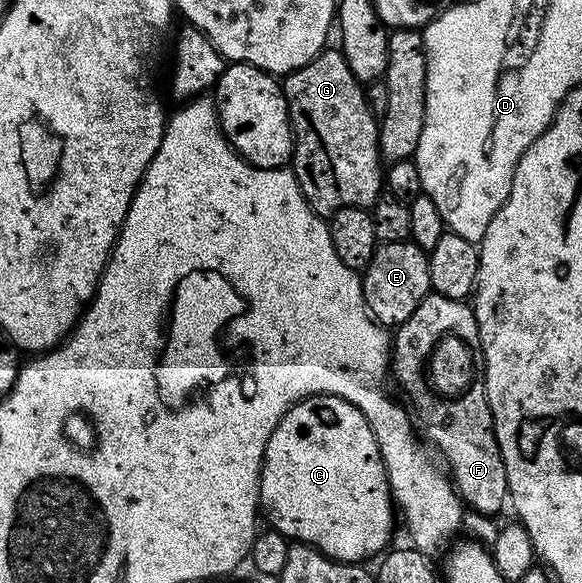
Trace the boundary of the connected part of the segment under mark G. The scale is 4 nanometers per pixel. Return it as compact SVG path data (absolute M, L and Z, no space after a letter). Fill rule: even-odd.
M327 48L317 54L308 64L304 64L304 68L296 68L292 73L285 75L281 79L281 88L287 100L287 108L290 110L290 124L293 130L294 148L292 169L298 187L302 190L302 195L306 197L306 203L310 205L315 214L329 216L335 214L340 208L348 208L349 206L360 206L363 208L373 207L377 198L382 197L384 193L384 159L382 153L378 150L378 123L379 119L376 114L370 111L370 102L366 99L363 83L358 81L356 76L352 76L352 68L348 68L348 60L344 60L341 49Z

